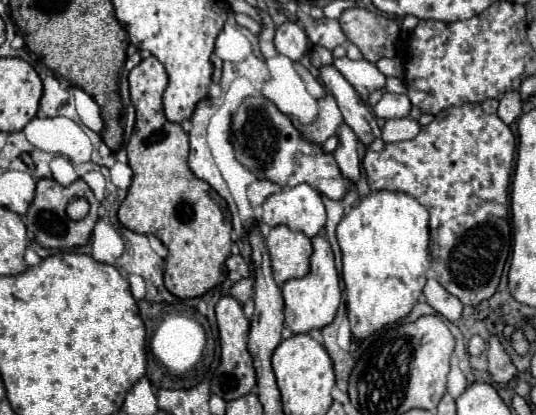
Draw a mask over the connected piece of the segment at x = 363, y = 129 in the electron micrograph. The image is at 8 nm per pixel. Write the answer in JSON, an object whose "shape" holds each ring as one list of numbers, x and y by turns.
{"shape":[[333,64,321,66,319,76,325,88,337,100,343,120,355,130,359,142,369,146,375,138,381,138,381,128,377,124,377,118,367,108,367,104,361,100,361,96,355,92,355,88,345,80,345,76]]}

